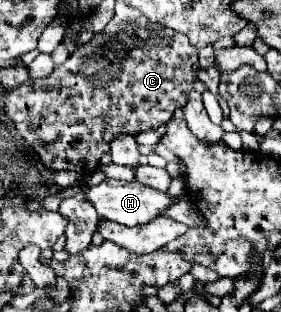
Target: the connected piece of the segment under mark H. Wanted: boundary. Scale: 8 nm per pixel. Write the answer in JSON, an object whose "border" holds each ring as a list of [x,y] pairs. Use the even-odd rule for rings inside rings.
{"border":[[[107,178],[105,182],[101,182],[99,186],[93,186],[87,194],[87,200],[97,208],[99,216],[107,218],[107,220],[113,220],[113,222],[119,222],[119,224],[127,224],[127,226],[139,226],[139,224],[145,224],[145,222],[151,222],[153,218],[161,216],[167,208],[171,208],[175,202],[179,202],[181,198],[187,198],[187,194],[179,194],[177,198],[167,194],[167,192],[159,192],[159,190],[153,190],[137,180],[131,180],[131,182],[123,182],[123,180],[113,180],[113,178]]]}

